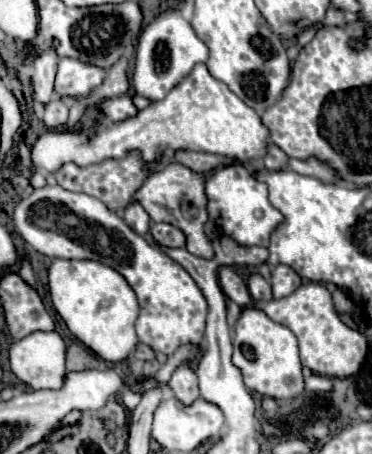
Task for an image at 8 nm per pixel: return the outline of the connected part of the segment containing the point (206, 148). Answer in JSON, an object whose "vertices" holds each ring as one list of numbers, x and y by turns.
{"vertices":[[196,64,188,78,164,100,152,102,148,108,134,114,134,118,126,118,126,122,108,124,98,130,48,130,40,134,30,148,30,160,34,168,44,168,50,174,58,172,66,162,90,166,108,158,124,158,132,150,138,150,144,162,154,162,168,150,212,152,248,162,264,158,268,144,268,130,260,116,230,92,226,84,212,78,204,64]]}

